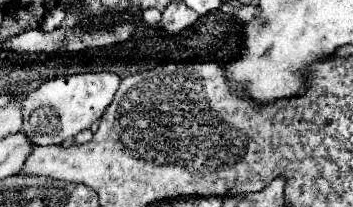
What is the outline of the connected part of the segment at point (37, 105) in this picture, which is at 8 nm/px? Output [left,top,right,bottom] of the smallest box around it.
[23,72,121,145]

